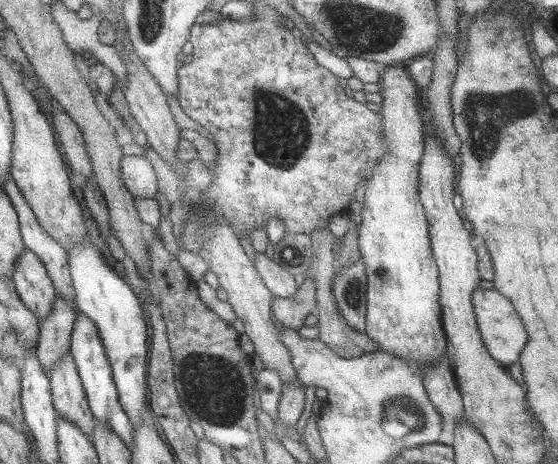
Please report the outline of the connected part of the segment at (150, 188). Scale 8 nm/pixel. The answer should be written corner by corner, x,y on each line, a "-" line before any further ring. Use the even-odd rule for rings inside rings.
124,155
122,175
130,190
137,197
154,198
158,192
158,175
144,155

